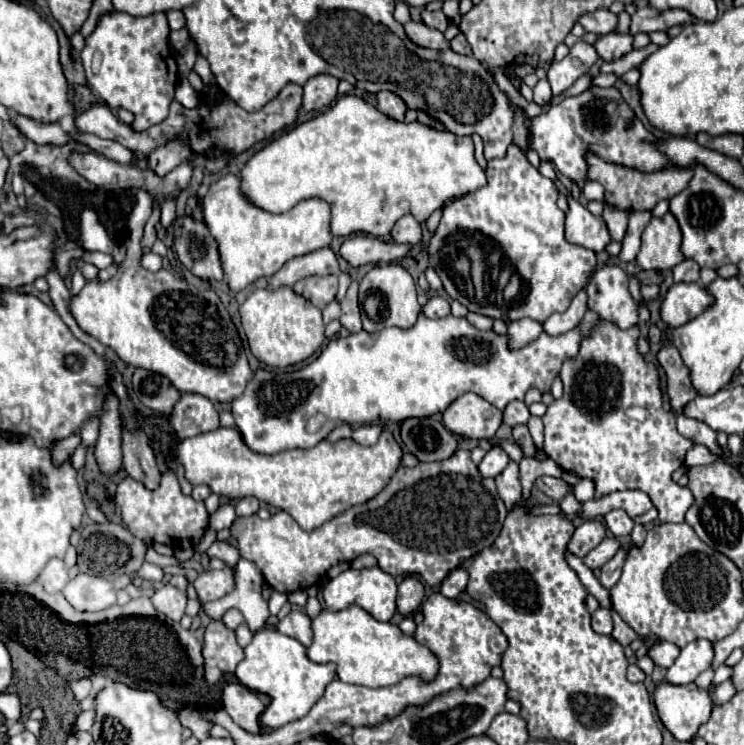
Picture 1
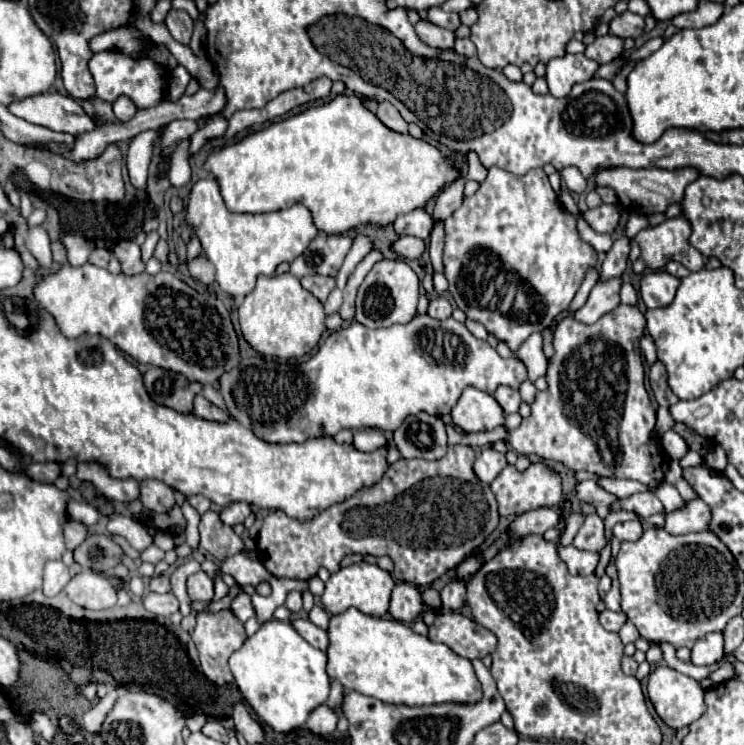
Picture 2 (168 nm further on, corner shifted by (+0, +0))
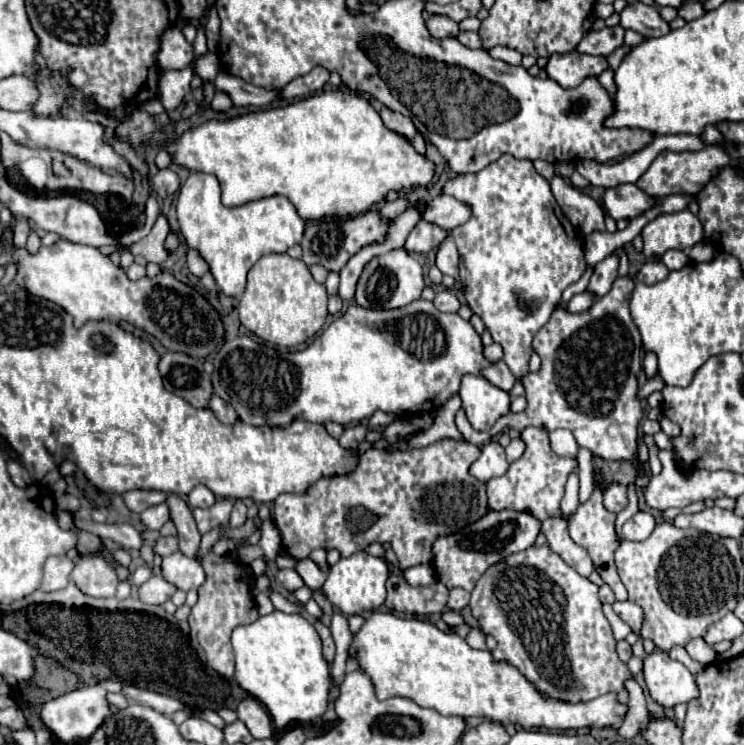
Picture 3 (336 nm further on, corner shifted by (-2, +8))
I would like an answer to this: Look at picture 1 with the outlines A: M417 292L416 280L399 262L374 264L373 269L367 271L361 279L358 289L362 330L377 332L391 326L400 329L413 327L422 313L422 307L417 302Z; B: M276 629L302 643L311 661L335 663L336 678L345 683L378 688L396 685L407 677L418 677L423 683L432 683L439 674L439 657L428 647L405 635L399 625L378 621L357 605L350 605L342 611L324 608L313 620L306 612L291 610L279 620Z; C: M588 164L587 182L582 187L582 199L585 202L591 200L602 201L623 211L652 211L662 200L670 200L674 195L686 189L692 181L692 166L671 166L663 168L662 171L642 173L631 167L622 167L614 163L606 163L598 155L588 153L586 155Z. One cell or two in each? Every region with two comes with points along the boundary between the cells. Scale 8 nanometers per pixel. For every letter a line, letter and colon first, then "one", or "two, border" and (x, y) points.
A: one
B: two, border (312, 620), (311, 641), (306, 647)
C: two, border (588, 180), (596, 180), (602, 186), (604, 201)

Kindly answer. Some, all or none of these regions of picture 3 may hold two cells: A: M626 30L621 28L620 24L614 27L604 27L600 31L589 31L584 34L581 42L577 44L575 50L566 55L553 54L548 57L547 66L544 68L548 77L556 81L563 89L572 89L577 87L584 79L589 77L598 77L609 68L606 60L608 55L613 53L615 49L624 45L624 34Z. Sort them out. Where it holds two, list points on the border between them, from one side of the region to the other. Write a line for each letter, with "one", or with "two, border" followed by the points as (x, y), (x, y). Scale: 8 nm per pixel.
A: two, border (575, 50), (591, 54), (606, 57)

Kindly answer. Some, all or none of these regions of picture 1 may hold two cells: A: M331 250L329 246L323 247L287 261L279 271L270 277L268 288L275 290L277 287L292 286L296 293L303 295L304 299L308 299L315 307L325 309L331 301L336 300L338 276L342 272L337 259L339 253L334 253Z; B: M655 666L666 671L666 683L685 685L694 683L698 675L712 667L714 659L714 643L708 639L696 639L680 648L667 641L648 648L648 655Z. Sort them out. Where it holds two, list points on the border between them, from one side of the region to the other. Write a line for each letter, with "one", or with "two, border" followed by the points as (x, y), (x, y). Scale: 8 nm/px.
A: two, border (337, 276), (335, 274), (310, 275), (300, 278), (292, 286)
B: two, border (682, 648), (675, 659), (667, 670)

